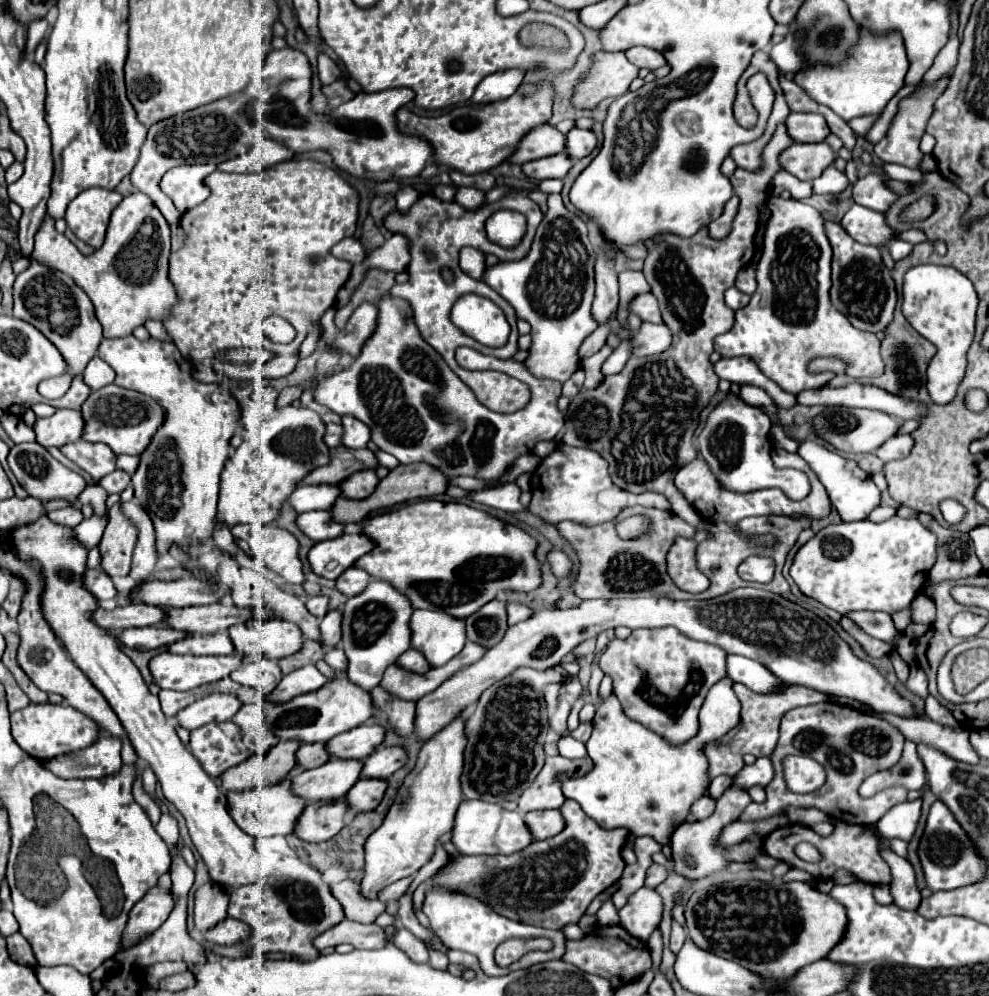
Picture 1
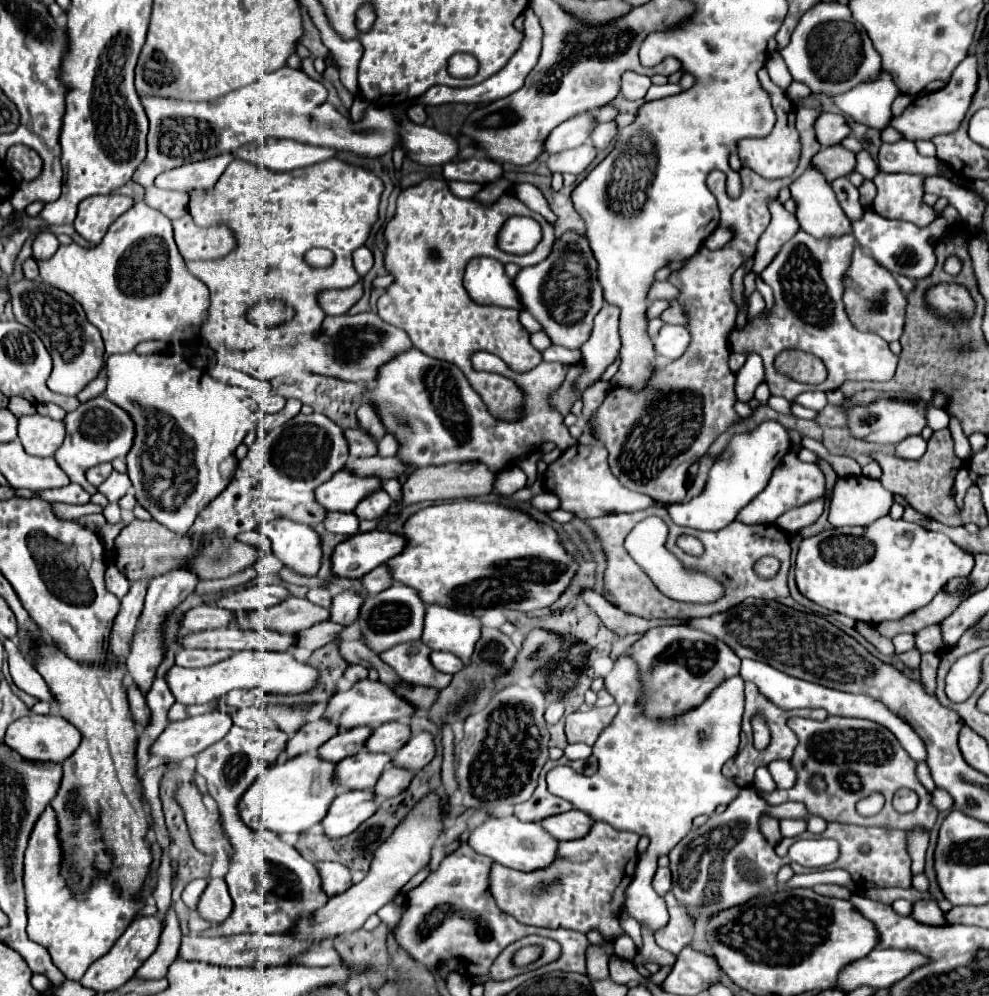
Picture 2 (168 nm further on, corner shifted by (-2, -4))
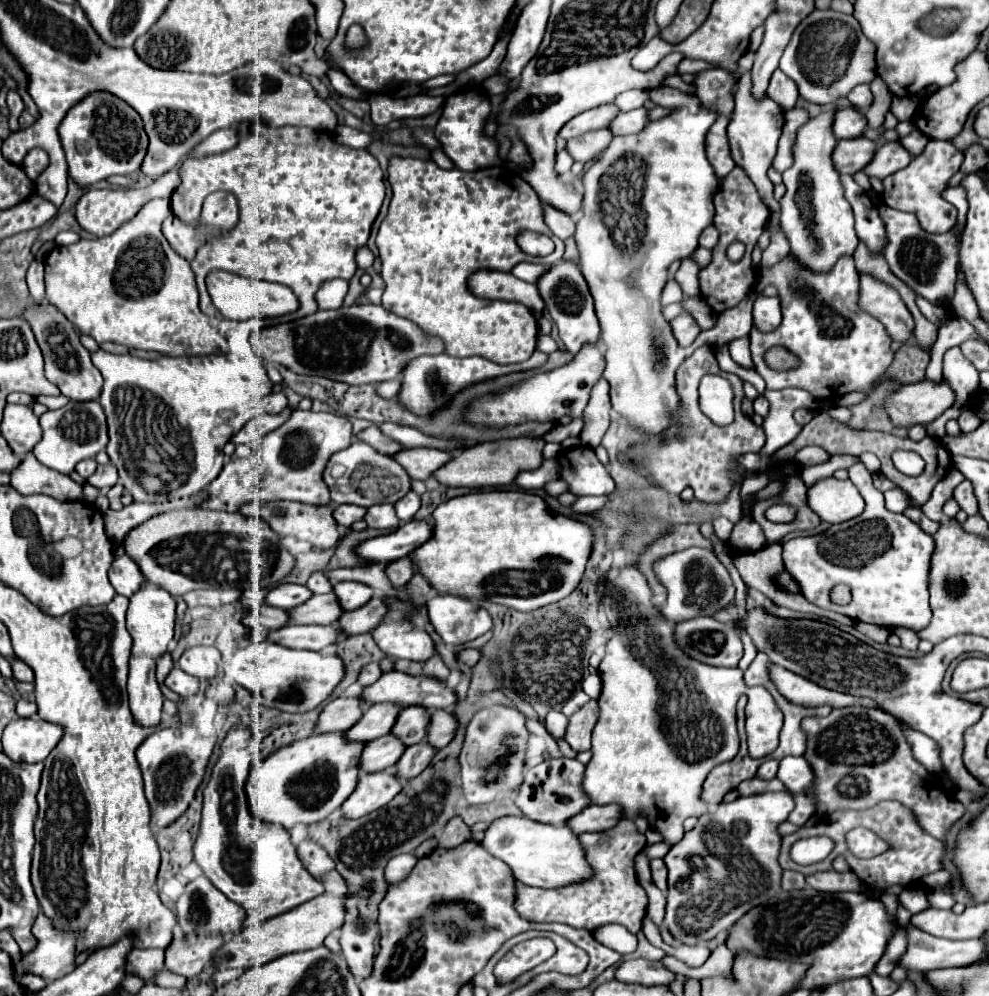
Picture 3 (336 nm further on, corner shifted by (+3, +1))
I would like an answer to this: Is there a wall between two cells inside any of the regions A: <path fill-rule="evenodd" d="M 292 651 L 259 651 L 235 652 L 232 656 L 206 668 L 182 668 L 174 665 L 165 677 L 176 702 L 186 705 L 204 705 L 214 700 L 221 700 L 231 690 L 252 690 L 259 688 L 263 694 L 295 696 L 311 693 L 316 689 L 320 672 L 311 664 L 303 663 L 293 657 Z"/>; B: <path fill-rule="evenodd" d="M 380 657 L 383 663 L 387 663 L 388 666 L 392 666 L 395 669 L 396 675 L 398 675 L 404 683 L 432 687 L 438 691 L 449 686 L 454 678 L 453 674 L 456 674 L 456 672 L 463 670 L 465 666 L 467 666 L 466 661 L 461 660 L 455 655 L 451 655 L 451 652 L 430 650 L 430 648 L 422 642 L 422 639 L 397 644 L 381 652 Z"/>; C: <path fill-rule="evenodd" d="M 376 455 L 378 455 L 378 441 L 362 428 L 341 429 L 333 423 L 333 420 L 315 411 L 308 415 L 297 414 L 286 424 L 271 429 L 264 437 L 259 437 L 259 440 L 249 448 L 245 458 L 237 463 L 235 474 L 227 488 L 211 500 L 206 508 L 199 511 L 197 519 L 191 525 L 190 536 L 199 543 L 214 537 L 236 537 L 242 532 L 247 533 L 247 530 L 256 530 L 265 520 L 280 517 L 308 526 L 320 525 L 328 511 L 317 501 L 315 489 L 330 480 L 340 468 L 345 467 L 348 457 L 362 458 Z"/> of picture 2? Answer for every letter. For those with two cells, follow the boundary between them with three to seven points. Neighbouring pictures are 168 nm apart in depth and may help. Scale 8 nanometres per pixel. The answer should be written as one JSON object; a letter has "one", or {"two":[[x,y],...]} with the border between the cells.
{"A":"one","B":{"two":[[432,651],[429,654],[431,664],[437,670],[452,675]]},"C":{"two":[[344,429],[343,435],[347,442],[350,456]]}}

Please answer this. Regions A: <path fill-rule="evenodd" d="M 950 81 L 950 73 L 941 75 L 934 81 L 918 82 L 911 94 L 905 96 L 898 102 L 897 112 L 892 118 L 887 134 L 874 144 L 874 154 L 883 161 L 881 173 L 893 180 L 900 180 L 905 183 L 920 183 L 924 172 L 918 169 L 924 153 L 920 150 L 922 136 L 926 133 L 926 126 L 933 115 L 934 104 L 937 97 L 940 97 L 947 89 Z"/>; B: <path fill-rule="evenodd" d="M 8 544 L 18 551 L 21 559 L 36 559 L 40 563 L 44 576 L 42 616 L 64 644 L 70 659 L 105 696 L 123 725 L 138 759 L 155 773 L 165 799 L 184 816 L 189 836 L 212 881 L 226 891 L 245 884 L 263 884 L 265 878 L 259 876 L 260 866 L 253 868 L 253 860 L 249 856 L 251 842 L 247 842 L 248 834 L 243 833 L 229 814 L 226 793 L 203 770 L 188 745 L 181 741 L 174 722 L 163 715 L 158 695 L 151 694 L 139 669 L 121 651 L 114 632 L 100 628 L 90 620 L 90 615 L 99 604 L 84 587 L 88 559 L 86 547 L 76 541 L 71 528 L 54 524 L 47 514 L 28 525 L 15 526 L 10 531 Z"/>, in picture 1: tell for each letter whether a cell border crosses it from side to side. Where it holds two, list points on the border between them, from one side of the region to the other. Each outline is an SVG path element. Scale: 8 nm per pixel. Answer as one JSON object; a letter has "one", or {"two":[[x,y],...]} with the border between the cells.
{"A":{"two":[[884,163],[898,163],[917,169]]},"B":"one"}

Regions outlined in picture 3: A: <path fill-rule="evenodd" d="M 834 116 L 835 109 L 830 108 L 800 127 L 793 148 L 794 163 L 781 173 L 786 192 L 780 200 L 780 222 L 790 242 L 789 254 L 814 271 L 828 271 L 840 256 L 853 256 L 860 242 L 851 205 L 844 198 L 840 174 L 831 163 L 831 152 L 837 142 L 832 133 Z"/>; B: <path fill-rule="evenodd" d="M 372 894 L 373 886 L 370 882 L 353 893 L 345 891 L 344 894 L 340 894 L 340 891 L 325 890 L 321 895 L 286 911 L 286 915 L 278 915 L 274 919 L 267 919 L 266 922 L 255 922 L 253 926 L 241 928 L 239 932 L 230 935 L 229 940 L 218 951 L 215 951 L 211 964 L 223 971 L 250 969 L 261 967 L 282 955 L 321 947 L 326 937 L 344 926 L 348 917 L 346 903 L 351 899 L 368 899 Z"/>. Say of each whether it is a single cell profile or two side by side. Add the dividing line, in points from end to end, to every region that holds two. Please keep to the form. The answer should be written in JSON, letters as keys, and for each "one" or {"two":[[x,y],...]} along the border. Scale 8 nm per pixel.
{"A":"one","B":"one"}

